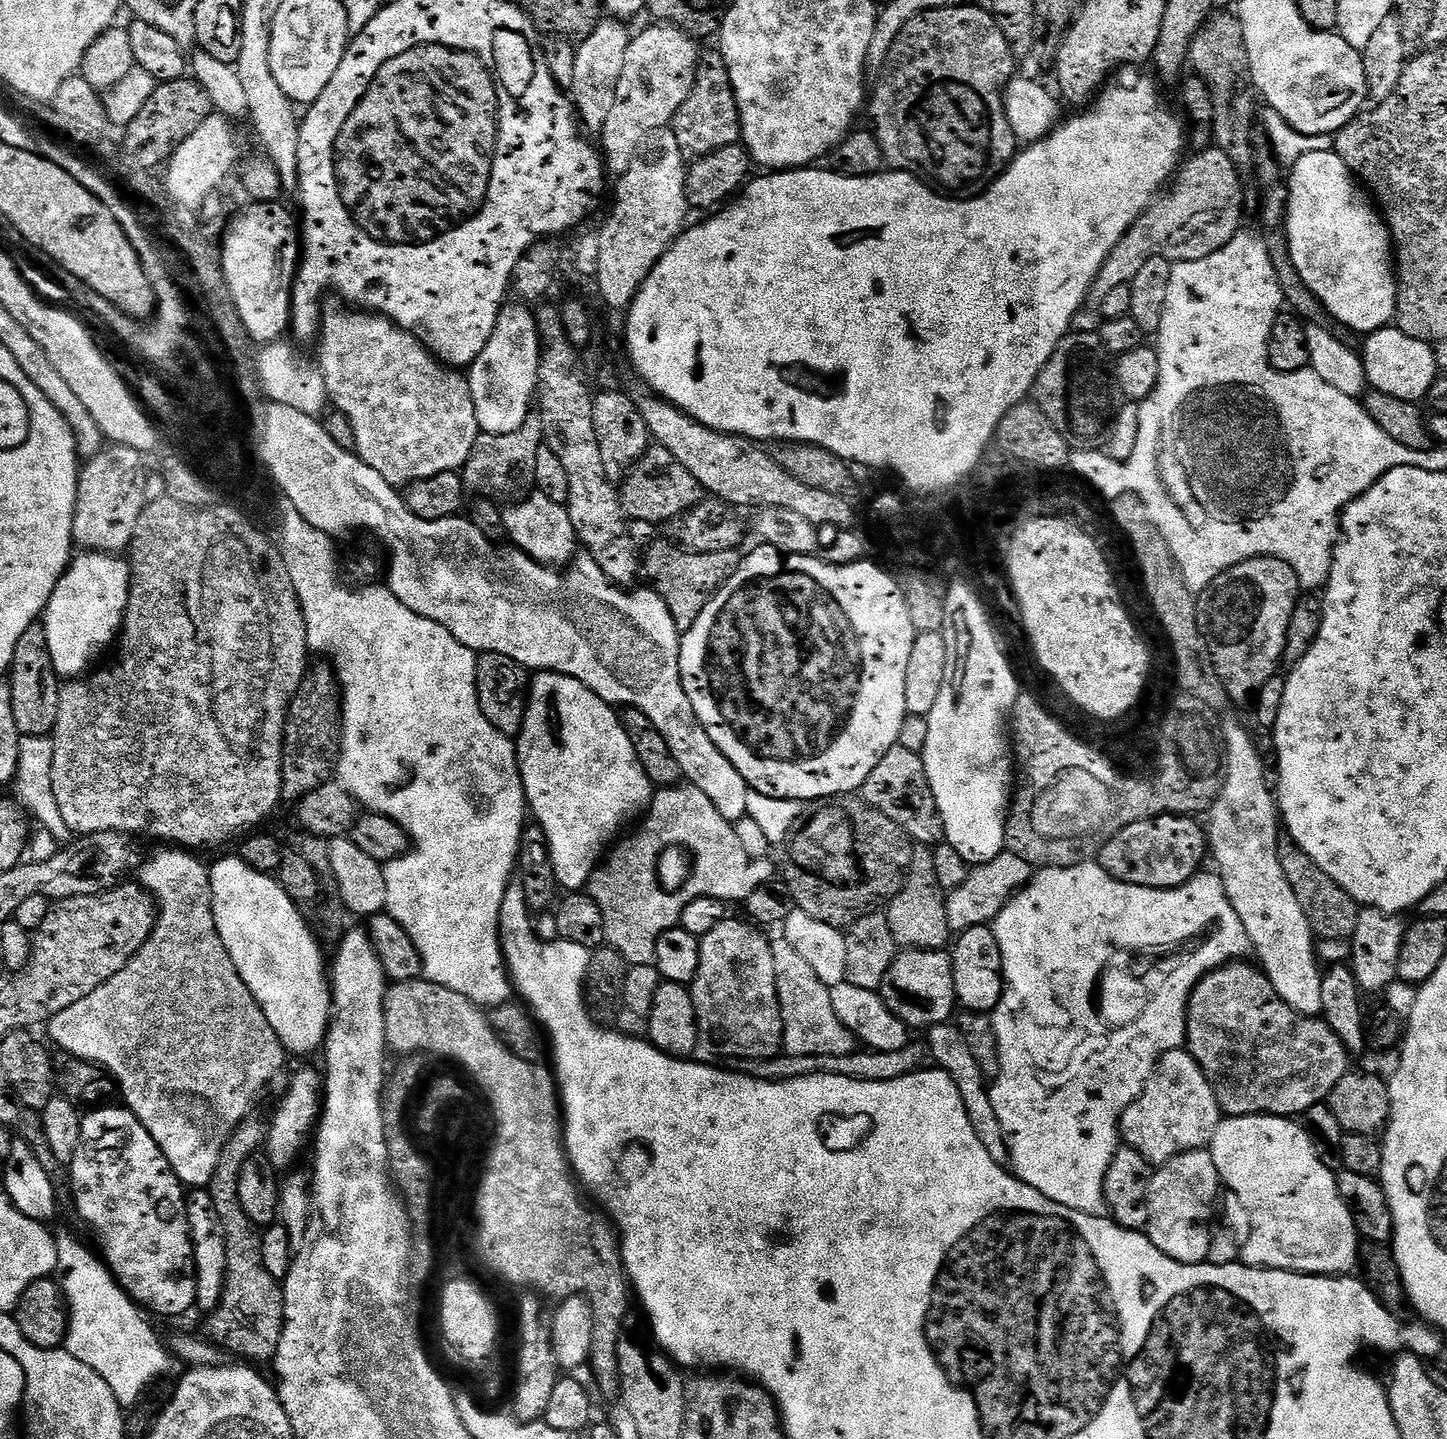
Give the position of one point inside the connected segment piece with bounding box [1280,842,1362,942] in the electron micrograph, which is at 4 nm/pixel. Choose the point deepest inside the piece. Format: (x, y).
(1332, 914)

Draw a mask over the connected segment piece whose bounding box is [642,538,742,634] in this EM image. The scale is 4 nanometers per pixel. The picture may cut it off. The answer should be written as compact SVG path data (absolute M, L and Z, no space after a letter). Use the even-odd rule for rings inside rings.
M667 538L659 539L649 546L648 553L643 553L642 572L648 575L647 583L666 602L670 618L674 618L676 629L683 634L698 622L698 614L702 614L716 591L736 573L742 556L735 548L714 554L688 552Z

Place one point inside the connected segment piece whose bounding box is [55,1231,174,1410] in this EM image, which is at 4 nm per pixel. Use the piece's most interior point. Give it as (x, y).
(107, 1331)

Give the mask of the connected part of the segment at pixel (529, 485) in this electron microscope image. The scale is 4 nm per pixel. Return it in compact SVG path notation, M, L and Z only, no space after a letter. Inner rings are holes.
M529 414L526 422L522 422L522 426L518 426L512 434L483 433L474 442L474 450L470 450L470 458L462 469L465 489L469 493L476 492L472 494L477 497L491 498L497 502L508 502L531 493L536 483L534 458L538 458L538 450L543 447L544 427L538 414Z

